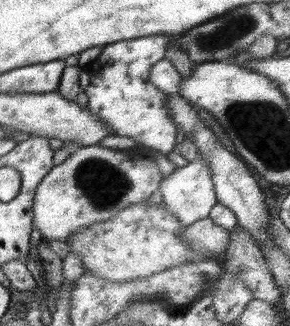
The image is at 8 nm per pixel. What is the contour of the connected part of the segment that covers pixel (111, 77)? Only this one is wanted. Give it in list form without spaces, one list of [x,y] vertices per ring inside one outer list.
[[[151,35],[105,45],[99,56],[83,68],[90,76],[90,83],[83,90],[88,96],[89,111],[99,115],[115,135],[129,136],[138,144],[159,150],[165,155],[175,150],[176,126],[167,109],[167,93],[153,86],[149,78],[152,66],[164,58],[170,37],[169,35]]]

